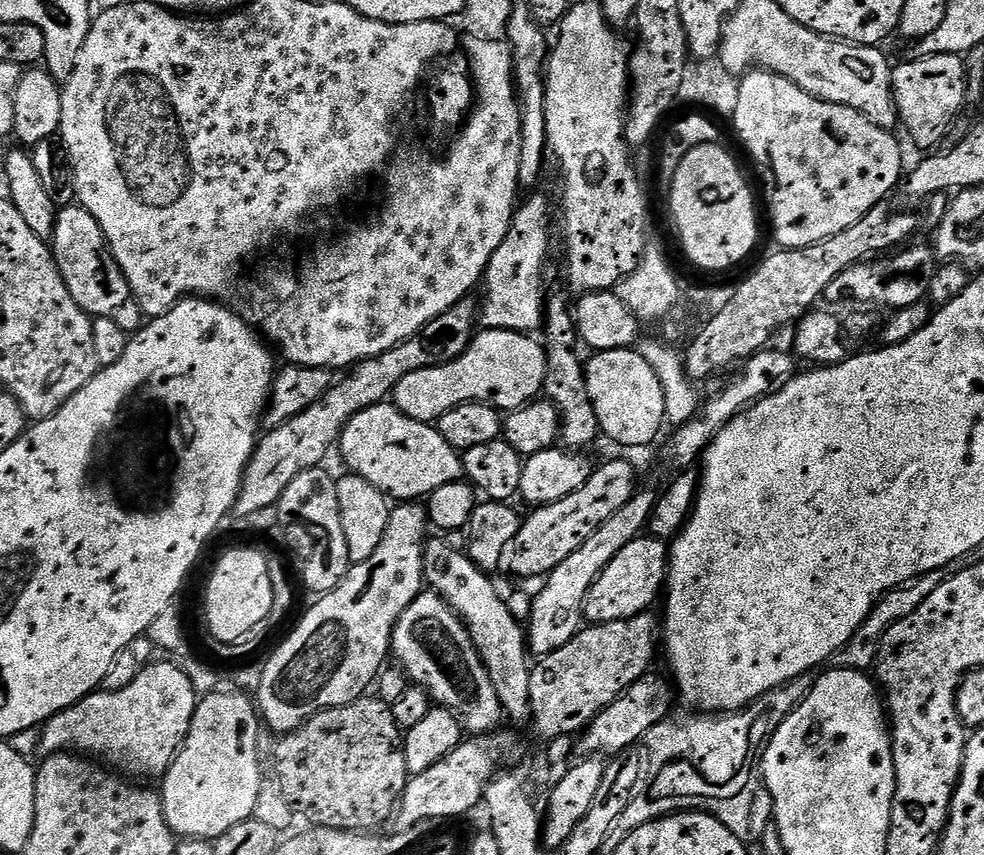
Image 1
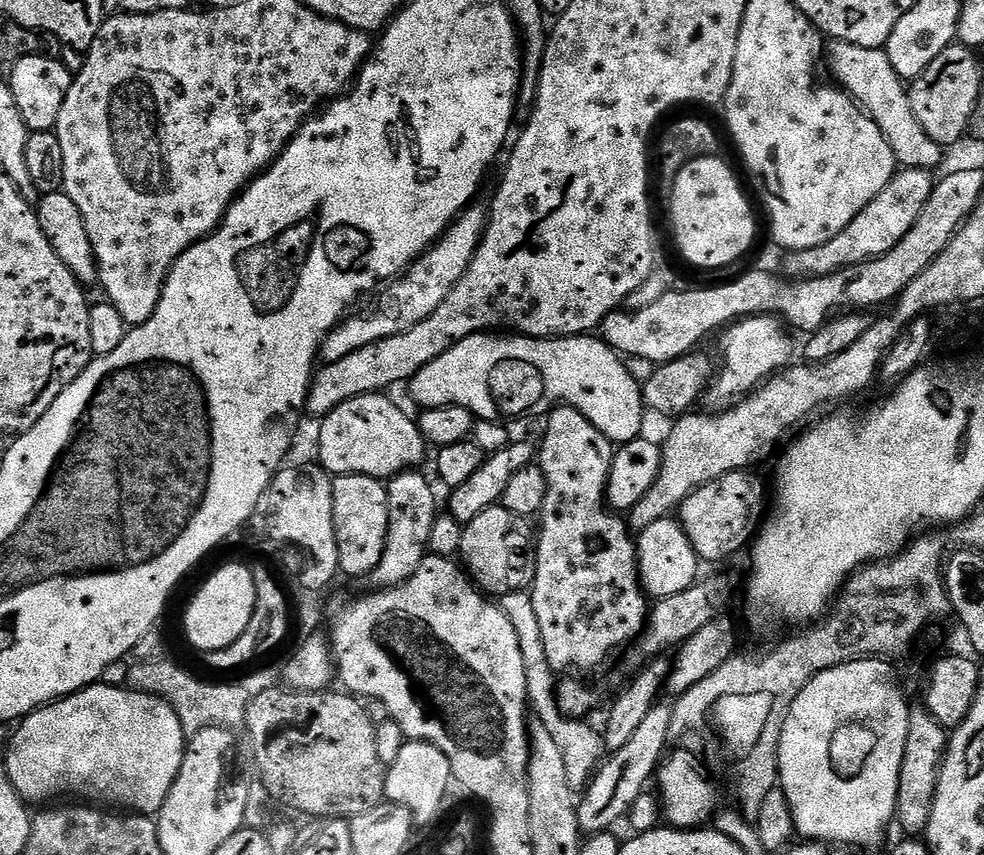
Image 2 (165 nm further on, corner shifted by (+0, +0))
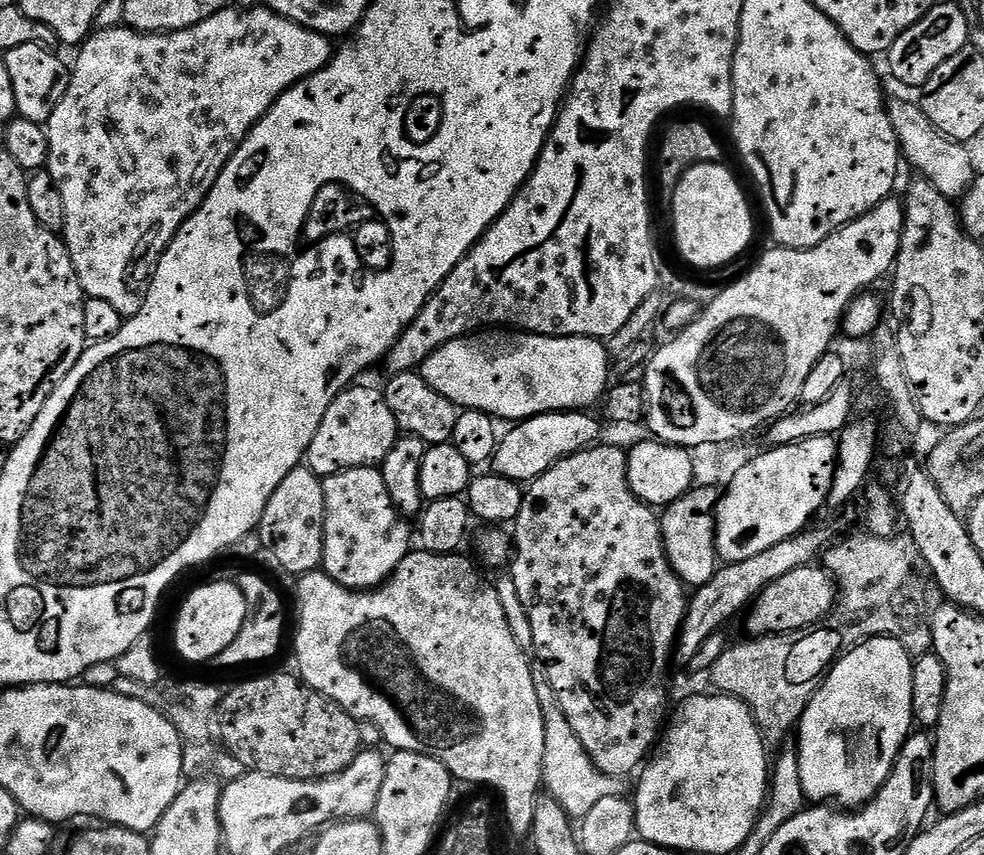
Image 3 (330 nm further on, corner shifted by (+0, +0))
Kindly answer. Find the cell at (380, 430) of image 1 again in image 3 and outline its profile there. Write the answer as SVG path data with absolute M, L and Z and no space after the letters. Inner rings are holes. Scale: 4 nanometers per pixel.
M349 386L330 402L330 410L326 410L326 418L322 418L322 426L318 426L318 434L308 447L306 466L314 470L322 478L333 476L339 472L344 472L348 468L371 468L384 463L386 454L396 444L398 439L398 429L394 414L390 414L390 406L386 406L386 398L383 391L377 388L356 388L360 386Z

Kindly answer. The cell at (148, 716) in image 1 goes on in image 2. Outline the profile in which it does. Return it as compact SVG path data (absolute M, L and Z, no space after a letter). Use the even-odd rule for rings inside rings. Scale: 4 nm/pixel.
M101 682L36 709L15 728L6 744L8 753L2 766L21 800L33 800L36 804L55 796L85 796L88 799L85 801L99 802L132 814L159 813L178 778L186 751L182 722L178 722L178 714L174 714L163 698Z

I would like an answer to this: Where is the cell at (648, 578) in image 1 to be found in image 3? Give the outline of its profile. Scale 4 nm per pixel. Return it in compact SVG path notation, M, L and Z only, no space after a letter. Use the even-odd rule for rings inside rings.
M693 486L682 498L663 509L660 516L660 529L670 566L692 590L710 582L718 567L715 518L721 495L719 487Z

